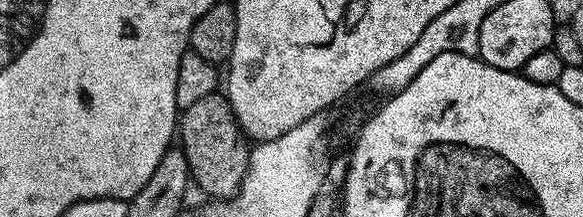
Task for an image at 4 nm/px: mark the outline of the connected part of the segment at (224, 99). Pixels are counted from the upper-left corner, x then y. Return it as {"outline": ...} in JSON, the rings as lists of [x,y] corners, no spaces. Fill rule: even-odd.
{"outline":[[[213,93],[201,97],[196,104],[180,111],[178,143],[188,161],[191,182],[195,186],[197,183],[206,194],[212,195],[208,197],[216,201],[227,201],[240,190],[248,172],[250,147],[234,117],[227,94]]]}

